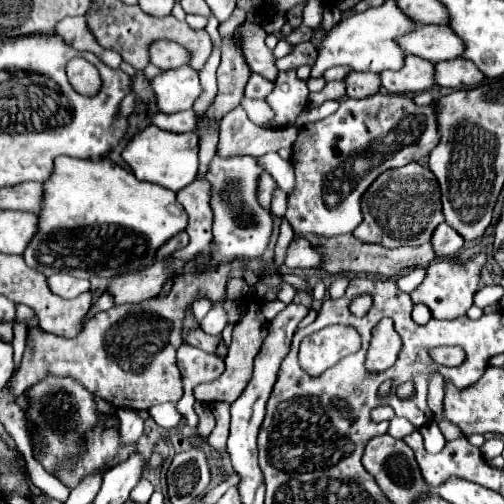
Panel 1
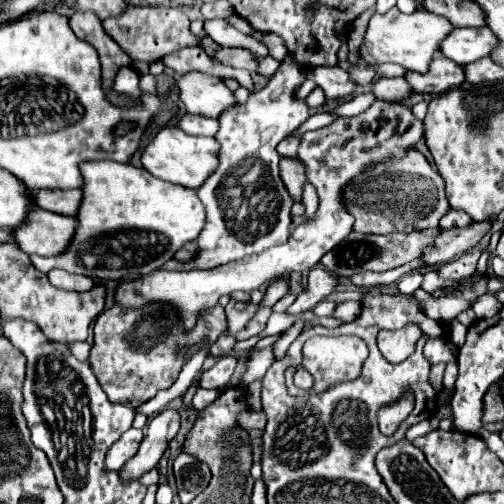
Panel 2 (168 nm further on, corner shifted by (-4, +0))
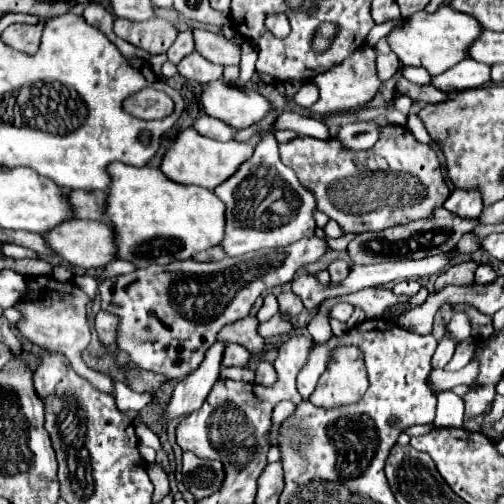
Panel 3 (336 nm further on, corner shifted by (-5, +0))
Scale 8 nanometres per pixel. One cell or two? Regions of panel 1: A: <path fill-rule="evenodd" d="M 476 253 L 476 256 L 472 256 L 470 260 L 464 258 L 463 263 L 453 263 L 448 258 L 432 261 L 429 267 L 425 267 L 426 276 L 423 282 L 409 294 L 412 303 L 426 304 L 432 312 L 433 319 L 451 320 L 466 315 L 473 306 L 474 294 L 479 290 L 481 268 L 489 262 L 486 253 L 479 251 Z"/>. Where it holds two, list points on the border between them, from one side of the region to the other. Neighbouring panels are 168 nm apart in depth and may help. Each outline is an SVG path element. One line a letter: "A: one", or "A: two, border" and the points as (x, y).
A: one

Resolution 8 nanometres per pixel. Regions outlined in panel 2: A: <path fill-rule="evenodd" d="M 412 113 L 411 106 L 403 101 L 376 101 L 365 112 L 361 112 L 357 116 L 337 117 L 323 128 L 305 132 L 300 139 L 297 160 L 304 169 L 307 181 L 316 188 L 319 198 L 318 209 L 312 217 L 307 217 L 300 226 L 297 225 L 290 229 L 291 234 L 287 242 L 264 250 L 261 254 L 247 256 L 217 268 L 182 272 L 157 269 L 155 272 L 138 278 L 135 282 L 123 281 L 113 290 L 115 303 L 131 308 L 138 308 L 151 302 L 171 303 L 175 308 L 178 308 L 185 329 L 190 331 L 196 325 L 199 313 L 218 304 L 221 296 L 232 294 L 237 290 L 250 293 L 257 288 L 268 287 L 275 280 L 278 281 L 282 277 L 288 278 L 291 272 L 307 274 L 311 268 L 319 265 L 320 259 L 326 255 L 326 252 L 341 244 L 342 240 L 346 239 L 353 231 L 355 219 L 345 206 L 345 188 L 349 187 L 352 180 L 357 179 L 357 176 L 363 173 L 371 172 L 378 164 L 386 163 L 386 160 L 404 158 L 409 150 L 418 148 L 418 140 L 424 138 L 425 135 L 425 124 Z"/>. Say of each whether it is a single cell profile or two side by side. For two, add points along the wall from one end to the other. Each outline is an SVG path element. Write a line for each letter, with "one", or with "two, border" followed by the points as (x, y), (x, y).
A: one

